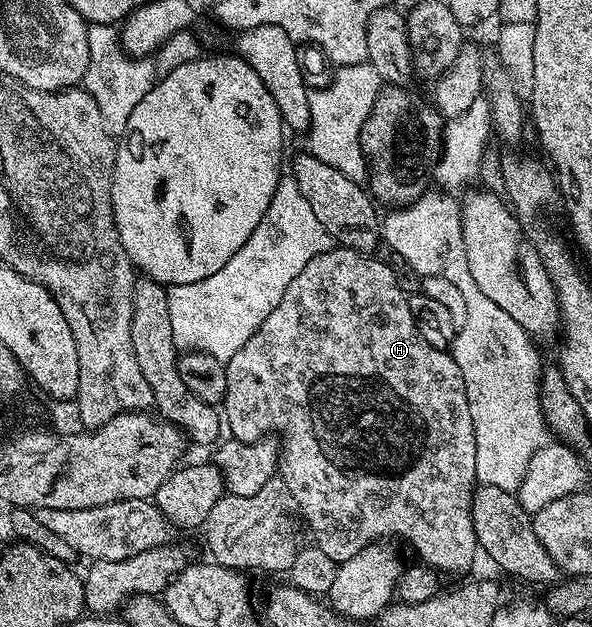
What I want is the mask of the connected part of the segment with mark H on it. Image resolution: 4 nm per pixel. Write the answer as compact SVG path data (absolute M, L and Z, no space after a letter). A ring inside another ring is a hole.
M335 245L331 251L320 253L320 257L312 257L312 261L308 261L308 265L304 265L303 271L292 280L292 285L288 285L288 289L284 289L284 297L280 297L280 305L276 305L276 309L272 309L272 313L268 313L268 317L264 317L264 325L260 325L260 329L256 329L256 333L252 333L252 337L248 337L248 341L244 341L244 346L236 352L236 357L232 357L227 361L226 376L228 377L228 389L226 390L226 398L224 400L224 408L226 407L226 415L224 411L224 423L228 431L230 431L229 434L233 438L245 443L256 443L260 439L273 435L277 436L280 440L280 458L277 474L280 476L282 483L288 485L297 510L301 514L302 511L306 514L306 523L310 526L311 533L314 534L313 542L333 563L340 564L352 557L356 557L356 553L360 553L369 543L381 540L383 537L390 537L386 535L399 535L400 538L407 539L418 550L418 555L422 558L419 560L425 566L433 567L439 573L445 573L445 571L466 571L473 565L474 558L479 558L480 548L476 541L476 529L472 527L472 497L474 496L474 488L478 483L478 474L476 473L476 429L472 429L472 409L468 405L468 393L464 385L464 377L460 373L460 365L456 365L454 356L449 350L433 347L422 336L410 308L407 292L400 289L400 285L396 281L394 268L389 267L383 259L365 251L353 251L350 247L343 247L341 245ZM346 471L350 471L350 479L345 475Z

